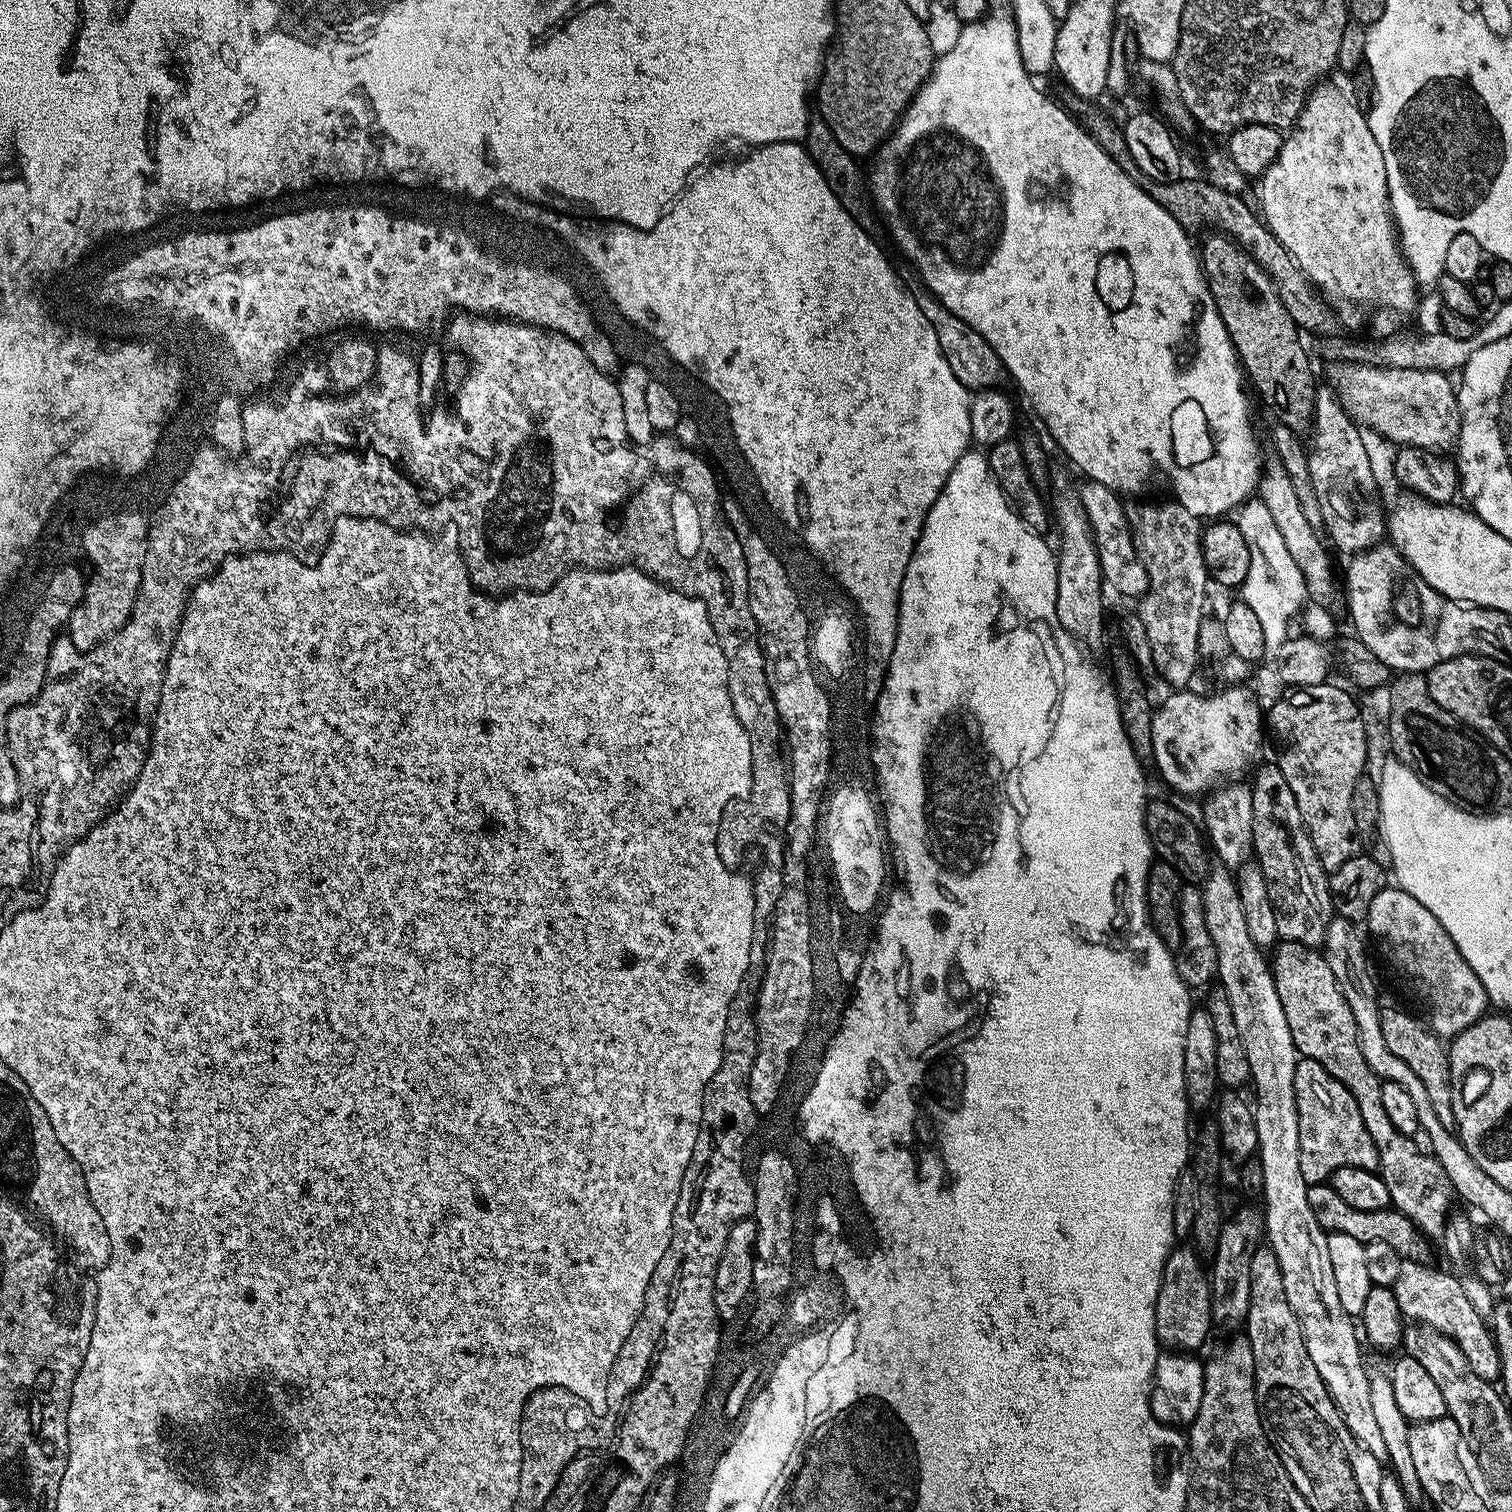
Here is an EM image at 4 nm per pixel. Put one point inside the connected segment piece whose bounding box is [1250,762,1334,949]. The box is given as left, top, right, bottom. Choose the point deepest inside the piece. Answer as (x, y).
(1282, 846)

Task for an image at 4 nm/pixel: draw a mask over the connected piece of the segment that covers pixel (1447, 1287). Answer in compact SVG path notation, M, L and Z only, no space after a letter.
M1405 1262L1402 1274L1398 1274L1398 1282L1392 1284L1392 1289L1404 1317L1417 1324L1429 1324L1435 1330L1449 1336L1461 1348L1470 1369L1474 1370L1478 1377L1491 1382L1499 1381L1500 1355L1489 1325L1471 1306L1455 1275L1452 1277L1448 1272L1427 1268L1424 1264Z

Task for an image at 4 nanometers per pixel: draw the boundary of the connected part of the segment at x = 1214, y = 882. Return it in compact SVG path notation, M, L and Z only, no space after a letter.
M1213 867L1204 880L1202 891L1206 926L1210 930L1210 938L1214 938L1214 950L1218 950L1218 984L1226 990L1226 998L1230 998L1234 1026L1238 1026L1246 1059L1250 1062L1250 1084L1256 1087L1252 1113L1258 1130L1256 1151L1265 1179L1262 1211L1266 1244L1278 1258L1282 1286L1286 1286L1286 1302L1290 1302L1290 1310L1294 1310L1300 1323L1306 1354L1310 1354L1314 1370L1318 1370L1328 1395L1346 1422L1346 1430L1350 1430L1352 1437L1362 1448L1374 1454L1376 1460L1384 1462L1388 1460L1388 1451L1370 1403L1370 1372L1364 1369L1364 1356L1360 1353L1362 1340L1353 1316L1346 1314L1342 1301L1338 1299L1334 1269L1330 1267L1328 1233L1318 1218L1314 1218L1314 1210L1310 1210L1308 1184L1302 1178L1300 1127L1294 1094L1298 1053L1294 1038L1290 1038L1290 1025L1286 1023L1286 1013L1282 1010L1265 953L1256 945L1254 938L1250 938L1237 879L1229 869Z

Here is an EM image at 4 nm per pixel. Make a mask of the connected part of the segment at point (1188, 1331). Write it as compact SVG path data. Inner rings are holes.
M1176 1246L1168 1255L1154 1310L1157 1341L1165 1349L1179 1350L1184 1354L1195 1353L1197 1351L1195 1348L1202 1347L1207 1342L1208 1335L1214 1332L1210 1276L1205 1265L1204 1268L1200 1265L1201 1257L1191 1247L1189 1248Z

